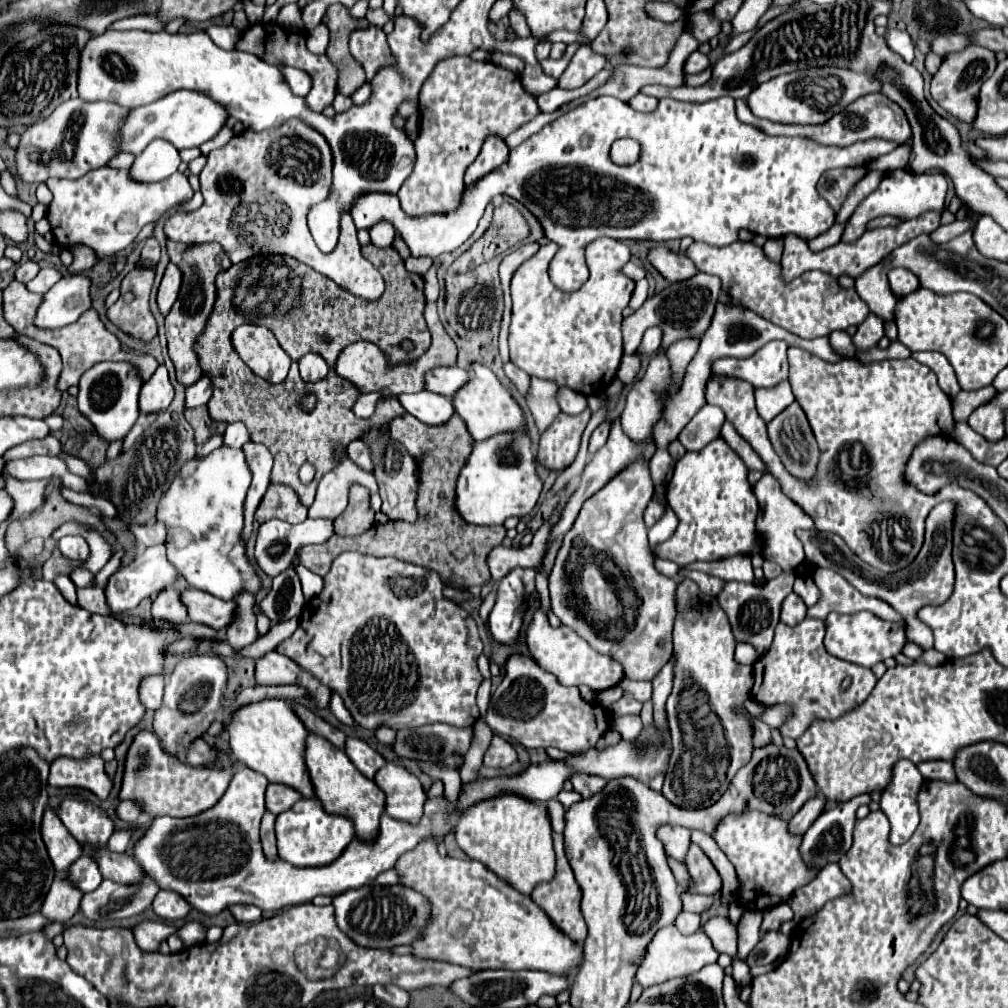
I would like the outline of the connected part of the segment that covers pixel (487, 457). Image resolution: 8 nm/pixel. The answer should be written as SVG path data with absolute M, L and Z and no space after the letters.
M526 429L472 441L472 453L460 471L456 485L454 507L460 517L470 525L502 525L512 515L528 515L542 493L542 481L534 463L532 439Z

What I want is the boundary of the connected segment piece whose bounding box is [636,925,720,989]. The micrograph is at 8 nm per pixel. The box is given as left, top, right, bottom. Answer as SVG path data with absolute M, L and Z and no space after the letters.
M668 925L664 929L660 929L652 941L648 943L648 949L644 953L642 963L638 965L638 973L636 973L636 981L646 989L658 983L664 983L672 977L684 977L688 973L696 973L700 971L704 965L716 963L718 961L718 951L712 947L712 941L706 937L706 933L700 929L692 935L682 935L676 925Z

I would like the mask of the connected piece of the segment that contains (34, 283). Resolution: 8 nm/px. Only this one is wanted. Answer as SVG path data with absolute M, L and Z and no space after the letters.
M44 267L44 269L40 269L40 273L32 281L26 283L26 287L32 289L32 293L44 295L60 277L62 277L60 271L56 271L54 267Z

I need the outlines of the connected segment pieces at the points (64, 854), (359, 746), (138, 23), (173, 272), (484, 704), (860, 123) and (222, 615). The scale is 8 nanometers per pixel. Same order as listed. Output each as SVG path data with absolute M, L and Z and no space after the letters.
M52 807L44 809L42 839L46 843L48 855L56 871L66 871L82 855L80 843L68 833L68 829L64 827L64 823Z
M346 737L346 747L344 753L350 757L350 761L366 775L366 777L374 777L376 769L380 769L386 761L380 753L376 753L368 743L364 743L358 737Z
M136 15L130 19L120 19L116 23L112 23L108 29L116 29L116 31L126 31L126 29L144 29L144 31L162 31L166 27L166 21L158 19L158 17L150 17L150 15Z
M168 263L162 283L160 283L160 289L158 289L158 309L162 315L166 315L170 311L170 307L174 305L178 291L180 291L180 281L182 281L180 269L176 269L176 265Z
M484 679L480 689L478 689L478 709L482 711L482 715L486 713L488 709L488 701L490 701L490 687L492 687L492 681L490 679Z
M870 93L870 95L864 95L864 97L856 99L846 109L842 109L832 119L828 119L826 123L820 123L820 125L782 125L782 123L772 123L772 121L766 121L766 119L754 117L744 99L736 99L736 117L742 123L754 125L768 135L788 135L788 137L800 137L802 135L802 137L814 139L822 145L836 145L836 147L846 147L846 145L852 145L856 141L876 139L876 137L896 141L896 143L904 143L910 137L910 125L908 125L908 119L906 119L904 111L882 93Z
M196 589L182 591L180 601L186 605L190 621L208 625L212 629L226 629L228 621L232 621L232 611L236 611L234 601L220 601L218 597Z

